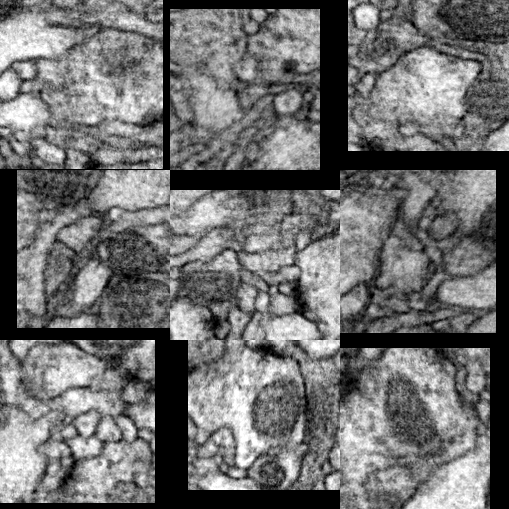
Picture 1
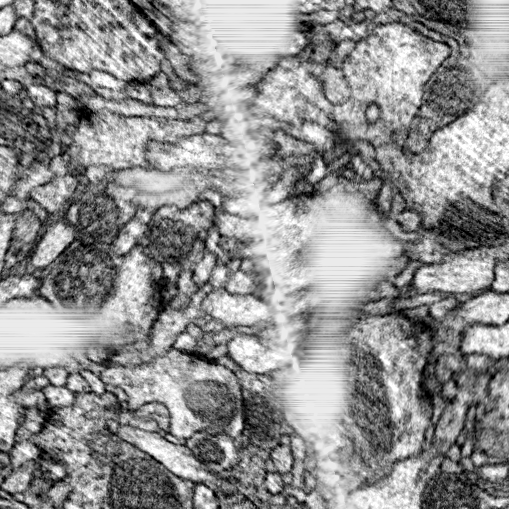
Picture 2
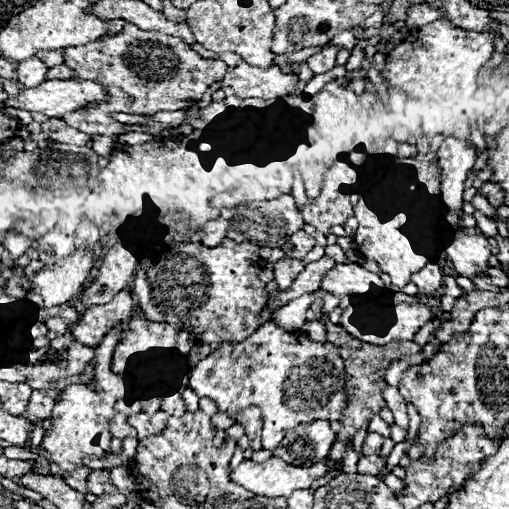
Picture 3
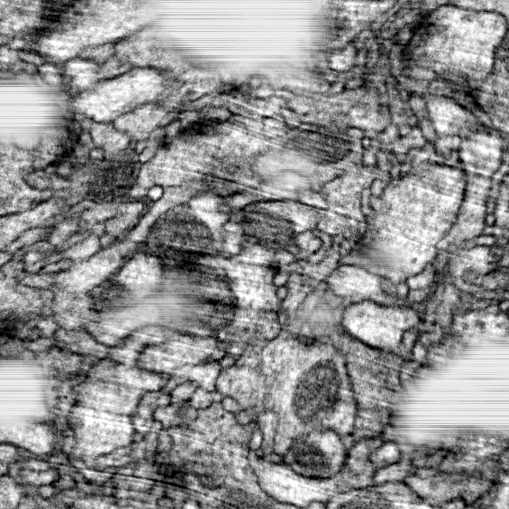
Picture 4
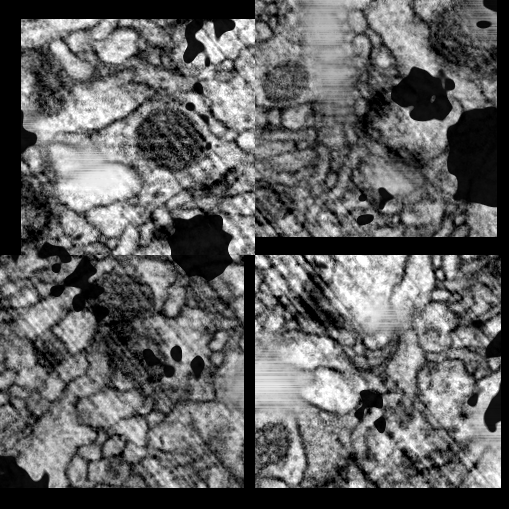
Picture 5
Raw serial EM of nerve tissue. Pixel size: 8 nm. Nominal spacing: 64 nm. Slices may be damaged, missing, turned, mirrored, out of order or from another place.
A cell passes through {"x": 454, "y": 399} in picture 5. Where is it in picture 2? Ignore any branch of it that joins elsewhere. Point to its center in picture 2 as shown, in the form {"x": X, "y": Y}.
{"x": 350, "y": 414}

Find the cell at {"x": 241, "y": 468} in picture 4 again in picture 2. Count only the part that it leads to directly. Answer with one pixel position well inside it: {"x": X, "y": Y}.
{"x": 111, "y": 479}

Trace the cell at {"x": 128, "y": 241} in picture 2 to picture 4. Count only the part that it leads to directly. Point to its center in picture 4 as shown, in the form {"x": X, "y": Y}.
{"x": 232, "y": 236}

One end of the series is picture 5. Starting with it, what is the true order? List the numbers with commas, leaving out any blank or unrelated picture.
5, 4, 3, 1, 2

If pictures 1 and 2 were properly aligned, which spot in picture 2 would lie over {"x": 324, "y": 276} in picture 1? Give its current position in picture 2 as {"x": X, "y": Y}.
{"x": 285, "y": 240}

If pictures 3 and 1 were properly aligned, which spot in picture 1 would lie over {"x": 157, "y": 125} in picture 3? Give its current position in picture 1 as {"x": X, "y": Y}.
{"x": 127, "y": 143}

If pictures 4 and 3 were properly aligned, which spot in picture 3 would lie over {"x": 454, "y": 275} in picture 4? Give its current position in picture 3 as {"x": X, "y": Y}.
{"x": 460, "y": 267}

